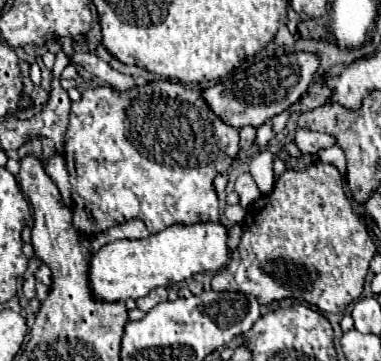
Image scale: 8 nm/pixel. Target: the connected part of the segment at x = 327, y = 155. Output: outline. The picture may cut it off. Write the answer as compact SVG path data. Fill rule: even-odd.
M335 145L335 147L331 147L331 149L323 149L323 151L319 153L319 159L325 161L325 163L335 165L335 167L341 171L341 175L345 177L345 153L343 153L341 147Z

